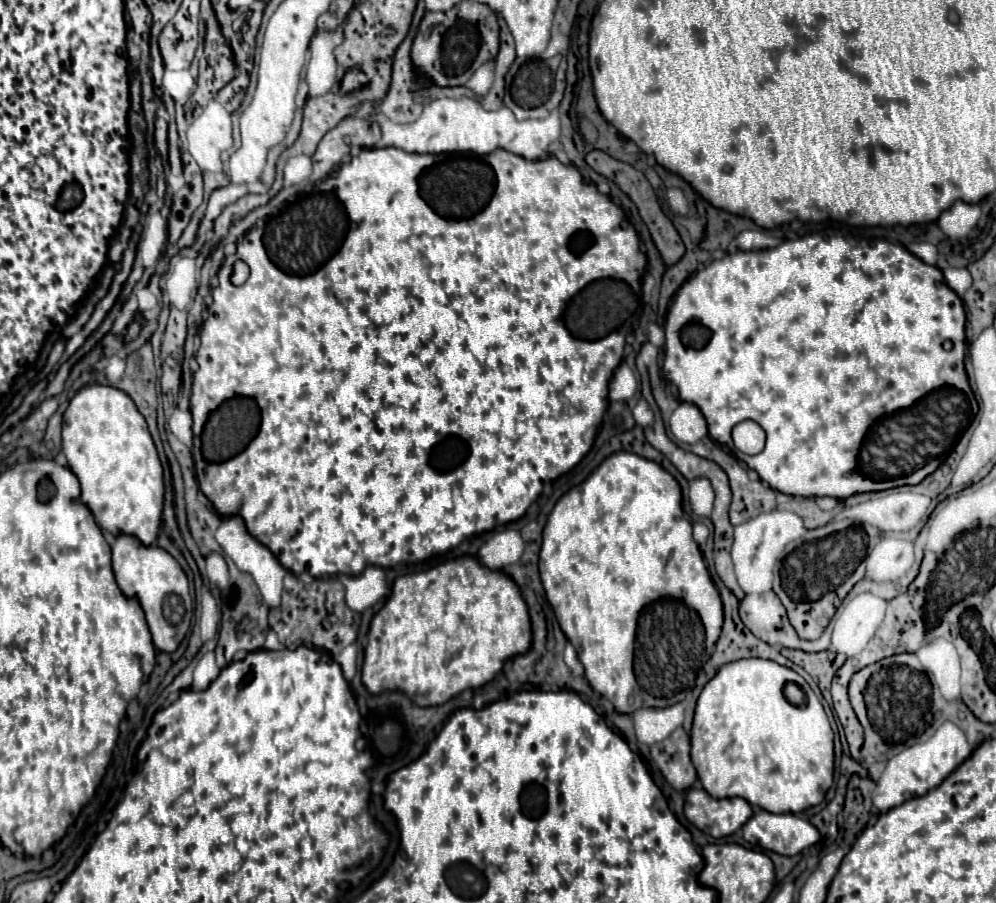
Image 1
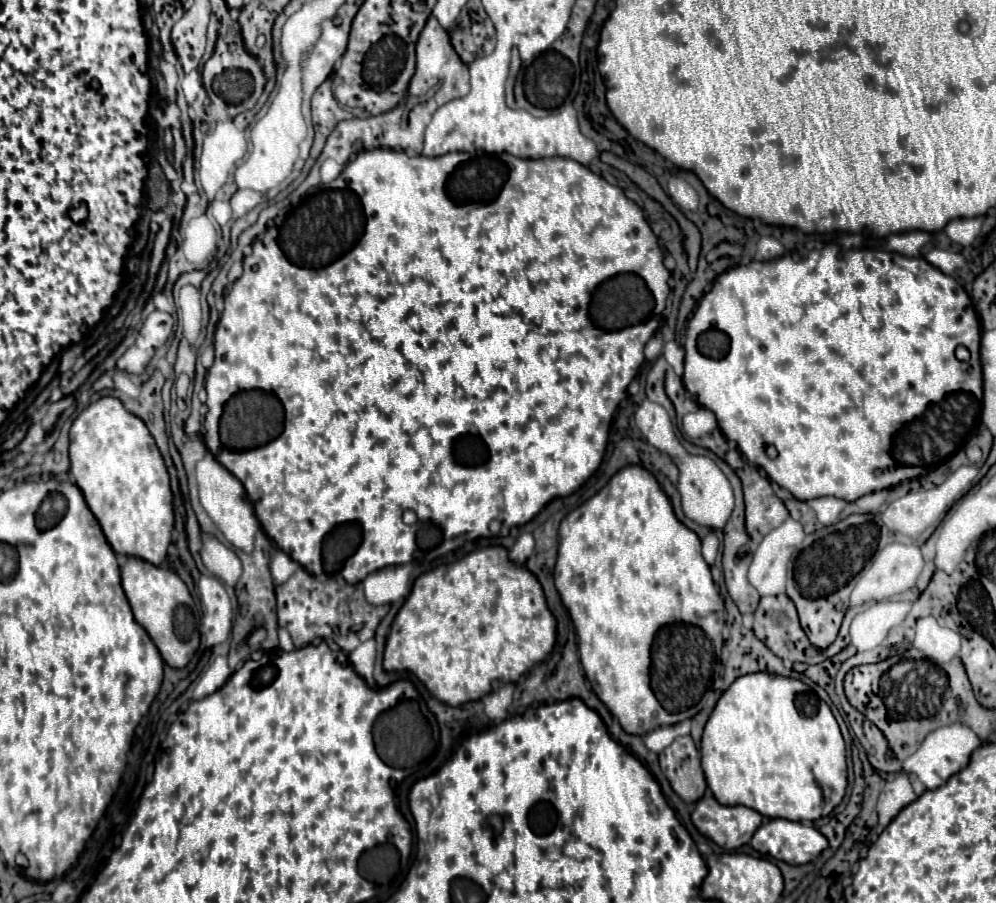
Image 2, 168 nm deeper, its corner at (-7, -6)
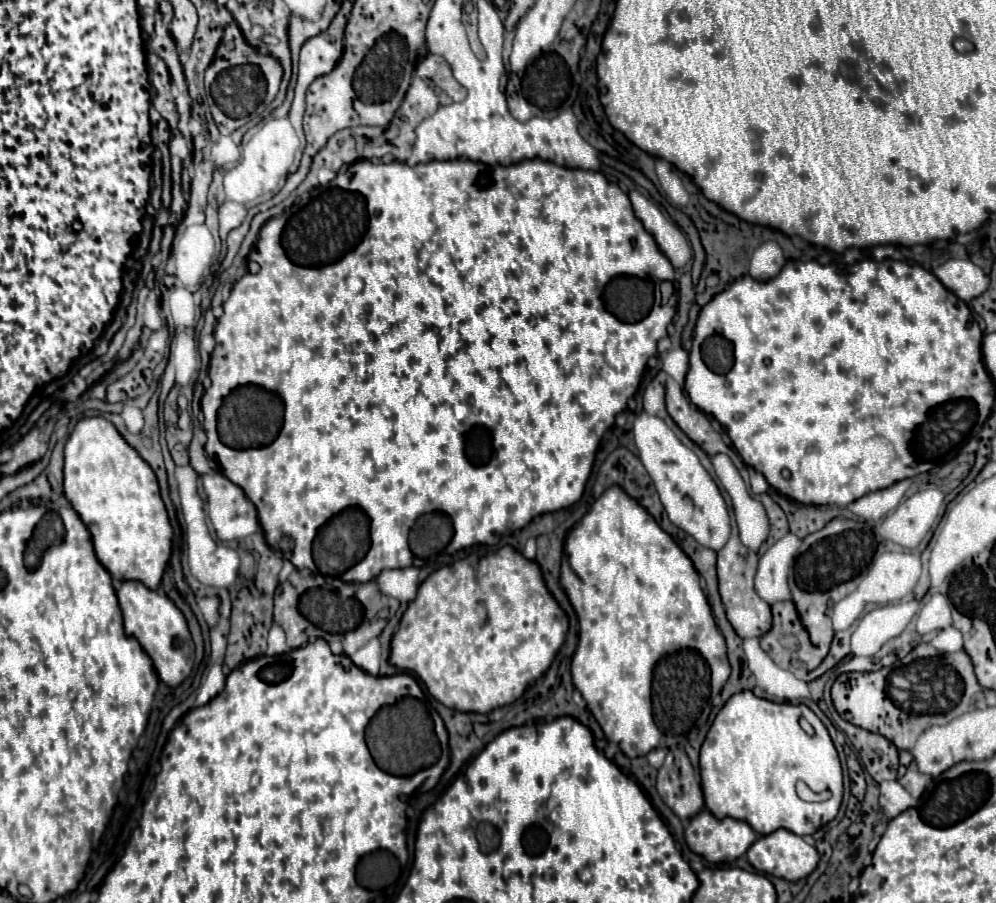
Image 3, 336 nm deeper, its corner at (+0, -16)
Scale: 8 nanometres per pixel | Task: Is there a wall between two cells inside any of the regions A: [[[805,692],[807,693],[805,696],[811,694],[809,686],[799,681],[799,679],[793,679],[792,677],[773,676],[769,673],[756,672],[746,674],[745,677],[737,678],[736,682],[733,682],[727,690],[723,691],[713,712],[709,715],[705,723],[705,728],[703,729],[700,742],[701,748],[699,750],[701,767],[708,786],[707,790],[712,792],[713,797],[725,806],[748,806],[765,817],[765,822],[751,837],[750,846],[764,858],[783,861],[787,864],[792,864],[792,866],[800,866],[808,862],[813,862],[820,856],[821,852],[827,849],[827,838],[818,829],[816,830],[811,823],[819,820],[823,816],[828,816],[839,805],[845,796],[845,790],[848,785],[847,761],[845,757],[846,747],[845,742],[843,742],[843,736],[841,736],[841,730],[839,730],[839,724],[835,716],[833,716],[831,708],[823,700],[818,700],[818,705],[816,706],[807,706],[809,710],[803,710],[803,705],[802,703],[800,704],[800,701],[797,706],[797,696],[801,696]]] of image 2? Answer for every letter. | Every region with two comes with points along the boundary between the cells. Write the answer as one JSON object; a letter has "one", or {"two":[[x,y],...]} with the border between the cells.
{"A":{"two":[[765,820],[783,817],[810,824]]}}

